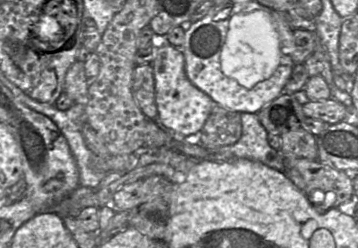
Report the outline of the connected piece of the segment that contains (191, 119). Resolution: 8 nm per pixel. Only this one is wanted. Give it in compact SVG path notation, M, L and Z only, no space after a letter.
M169 43L164 44L158 49L157 57L152 65L158 109L156 121L164 129L172 129L184 138L199 133L217 104L188 79L183 52Z

